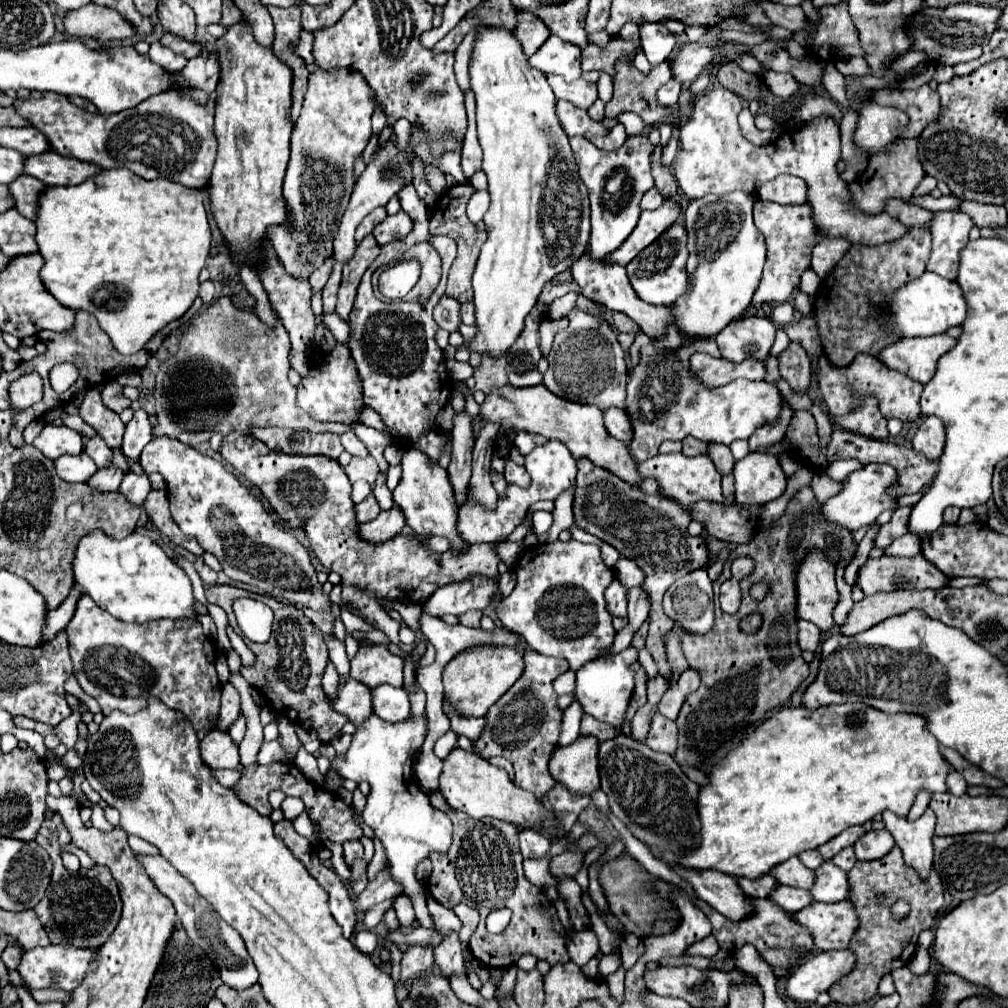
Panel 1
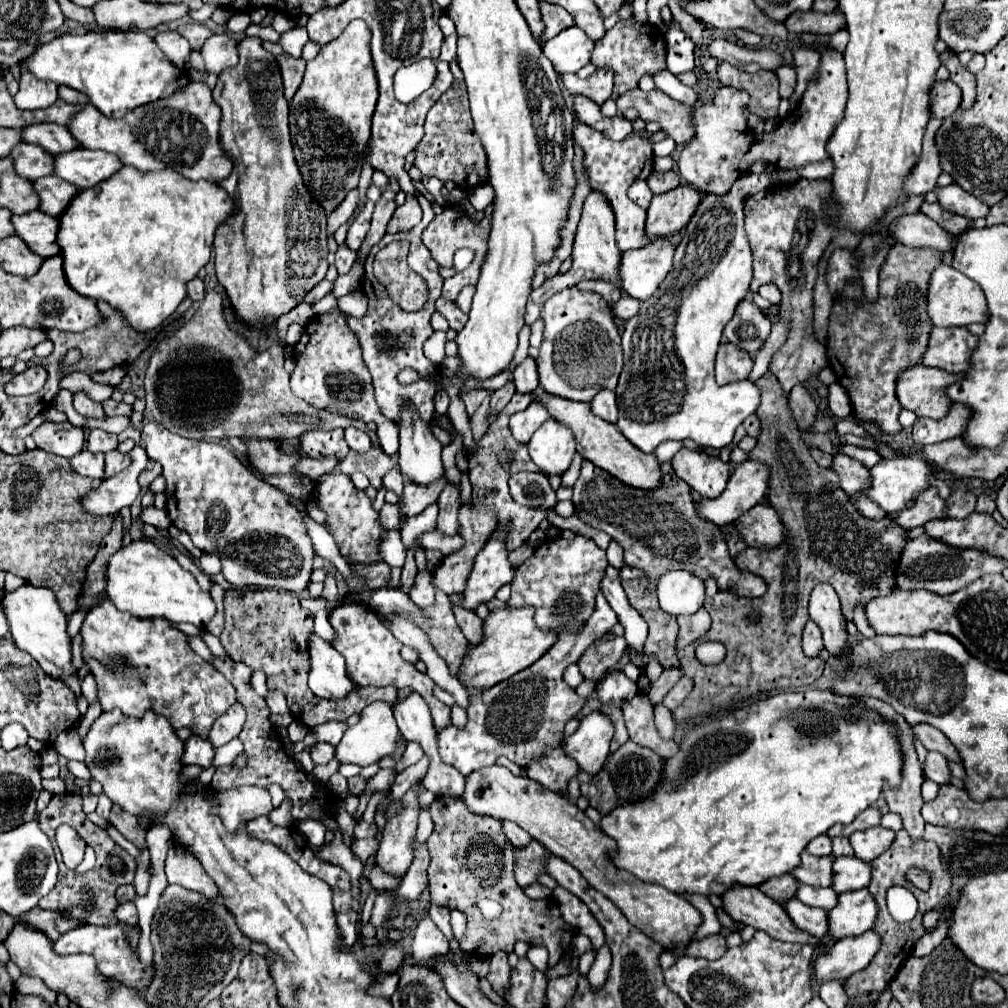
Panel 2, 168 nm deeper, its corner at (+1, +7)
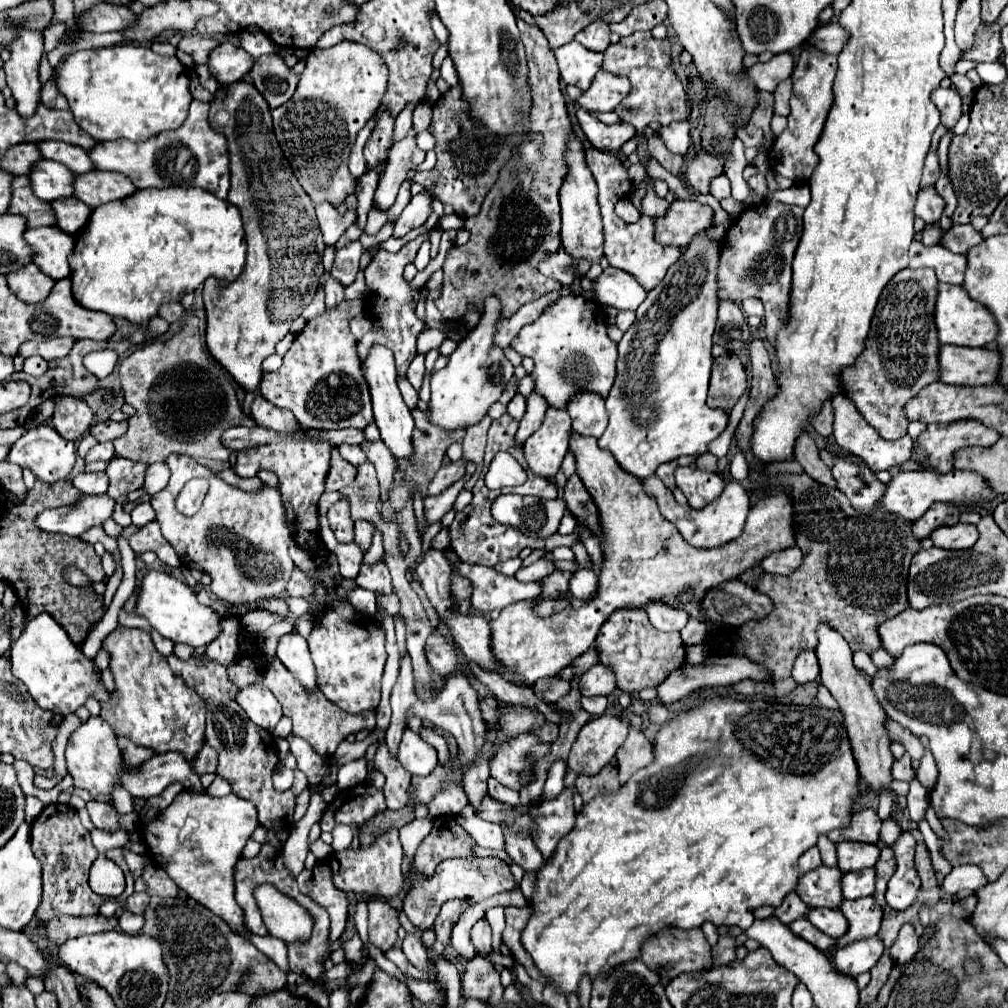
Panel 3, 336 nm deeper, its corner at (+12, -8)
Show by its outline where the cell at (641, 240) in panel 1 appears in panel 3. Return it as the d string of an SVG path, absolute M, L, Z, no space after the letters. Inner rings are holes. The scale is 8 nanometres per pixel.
M673 201L667 215L655 219L655 239L661 245L687 247L691 239L713 225L713 209L697 201Z

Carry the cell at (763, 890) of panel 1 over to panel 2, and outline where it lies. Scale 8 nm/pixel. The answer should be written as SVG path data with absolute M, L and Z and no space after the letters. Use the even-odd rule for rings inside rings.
M792 874L786 876L774 876L774 880L766 880L766 884L758 884L758 890L770 896L776 902L786 902L794 896L794 888L798 888L798 880L794 880Z

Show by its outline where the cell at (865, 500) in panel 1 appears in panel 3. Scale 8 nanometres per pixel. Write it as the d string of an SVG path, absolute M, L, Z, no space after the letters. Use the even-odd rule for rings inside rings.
M953 469L949 473L939 473L939 471L911 471L911 473L897 473L889 483L883 501L879 507L889 509L891 513L897 513L909 521L919 519L933 503L943 501L943 503L985 503L997 499L997 493L991 489L991 485L973 471L963 471L963 469Z

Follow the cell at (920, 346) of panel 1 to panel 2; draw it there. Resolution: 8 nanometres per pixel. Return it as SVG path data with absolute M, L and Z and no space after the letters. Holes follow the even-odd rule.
M932 328L922 364L954 374L964 372L976 340L978 338L972 336L968 328Z

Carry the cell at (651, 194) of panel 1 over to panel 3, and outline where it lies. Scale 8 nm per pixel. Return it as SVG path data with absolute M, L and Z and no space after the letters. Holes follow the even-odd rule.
M621 199L617 205L615 205L615 213L625 221L625 223L637 223L641 213L633 207L633 203L629 199Z

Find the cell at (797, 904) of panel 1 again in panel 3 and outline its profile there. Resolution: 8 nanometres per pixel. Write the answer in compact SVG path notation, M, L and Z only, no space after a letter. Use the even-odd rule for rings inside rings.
M811 909L807 919L817 929L821 929L823 933L827 933L833 939L839 939L839 935L843 935L843 931L847 931L847 923L839 909Z

